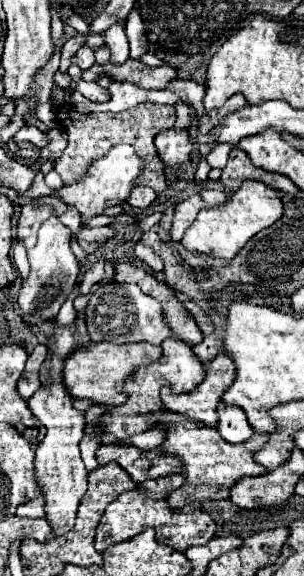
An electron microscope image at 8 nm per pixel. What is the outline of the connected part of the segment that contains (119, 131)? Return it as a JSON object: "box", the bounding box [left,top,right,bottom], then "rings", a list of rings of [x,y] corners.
{"box":[54,103,176,195],"rings":[[[144,103],[134,109],[122,111],[122,113],[92,113],[92,115],[82,115],[78,117],[76,111],[70,111],[66,107],[56,109],[58,121],[64,125],[64,131],[68,133],[68,147],[62,151],[60,159],[54,163],[54,169],[62,177],[62,181],[74,183],[78,175],[84,175],[88,165],[102,157],[112,145],[118,143],[130,143],[134,145],[136,153],[146,161],[142,175],[136,179],[136,185],[144,185],[154,189],[157,195],[161,194],[167,186],[164,171],[164,163],[160,161],[156,147],[154,147],[154,137],[162,131],[174,125],[176,121],[176,111],[172,105],[156,105],[156,103]]]}

